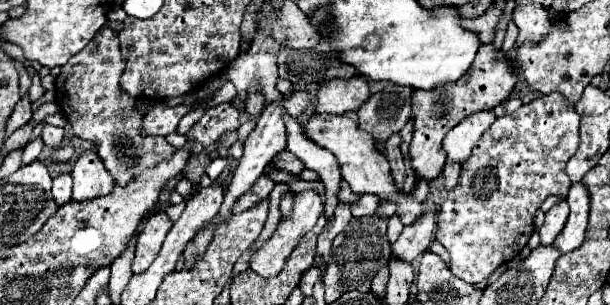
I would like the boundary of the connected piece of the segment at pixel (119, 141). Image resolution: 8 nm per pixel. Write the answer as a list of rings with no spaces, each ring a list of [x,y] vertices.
[[[104,28],[84,50],[68,60],[56,78],[56,102],[60,112],[72,124],[72,130],[78,138],[90,140],[96,146],[96,152],[104,160],[106,170],[120,186],[130,182],[138,172],[154,166],[156,162],[162,162],[176,150],[162,136],[142,136],[142,114],[134,108],[136,100],[132,100],[120,88],[122,70],[124,60],[120,56],[120,42],[116,32]]]

